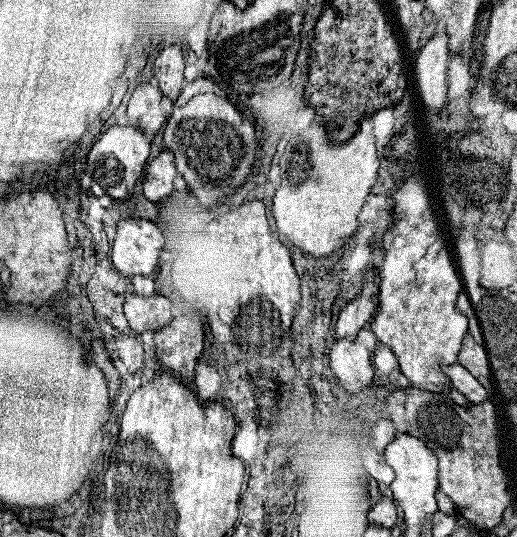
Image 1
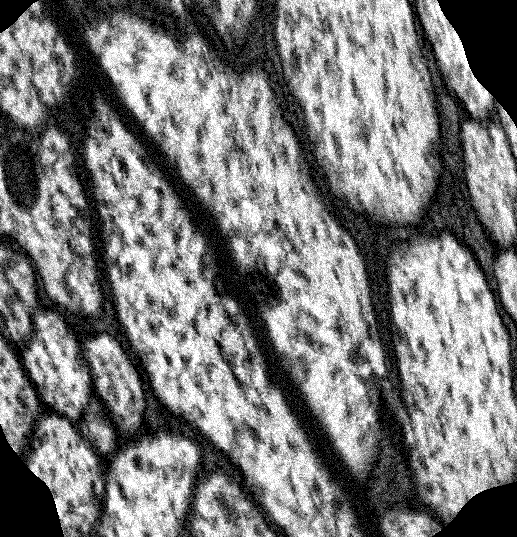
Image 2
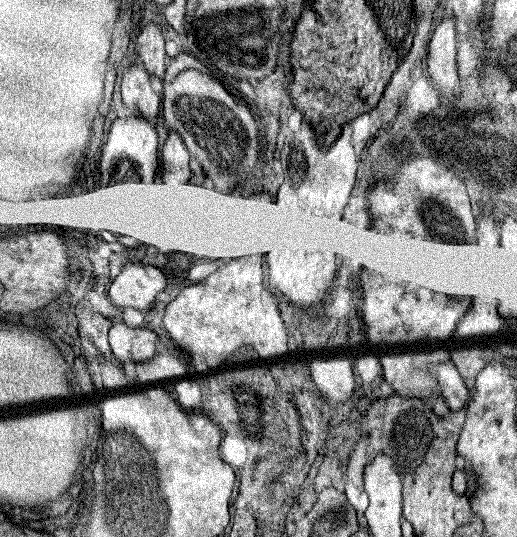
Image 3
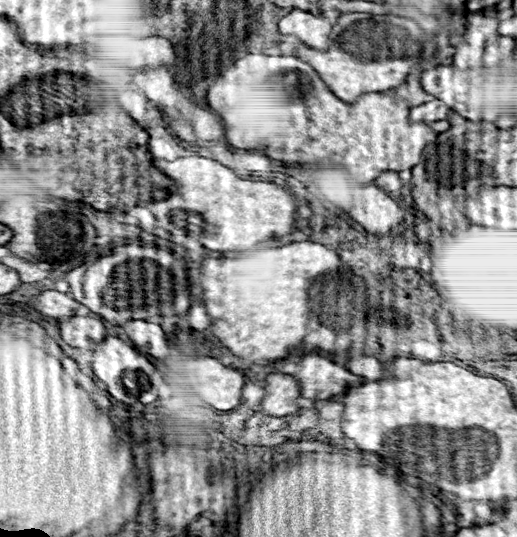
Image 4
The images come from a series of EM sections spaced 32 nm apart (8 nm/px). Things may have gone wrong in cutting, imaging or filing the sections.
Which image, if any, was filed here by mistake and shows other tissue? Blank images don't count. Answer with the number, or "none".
2

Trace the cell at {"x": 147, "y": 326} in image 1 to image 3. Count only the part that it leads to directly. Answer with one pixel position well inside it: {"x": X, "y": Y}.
{"x": 129, "y": 341}

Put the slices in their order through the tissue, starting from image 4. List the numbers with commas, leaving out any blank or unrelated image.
4, 3, 1

